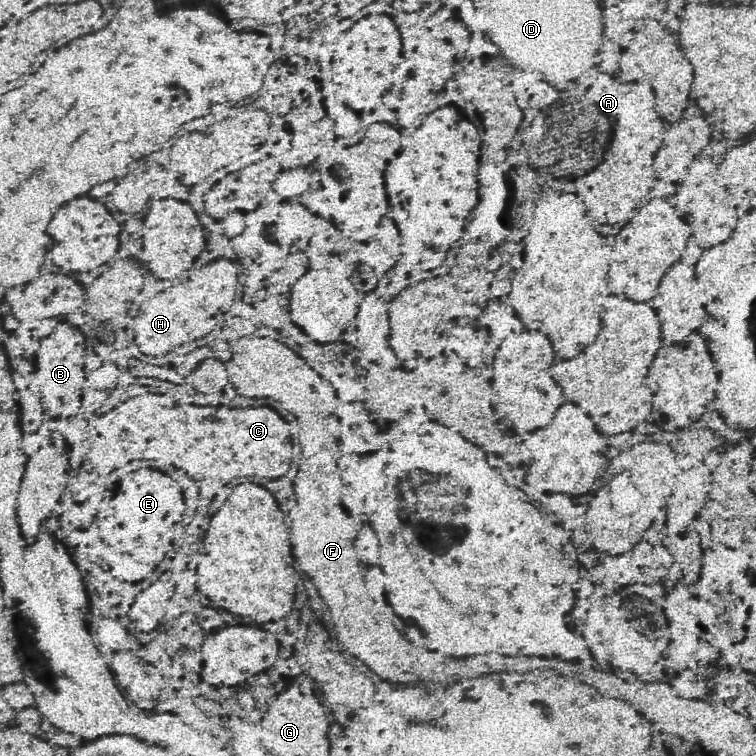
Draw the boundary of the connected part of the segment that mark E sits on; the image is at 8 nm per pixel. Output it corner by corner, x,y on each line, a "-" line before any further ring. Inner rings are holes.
136,470
128,476
124,476
120,482
116,482
112,486
112,490
106,492
106,504
100,508
100,512
92,520
90,530
74,540
74,550
80,552
82,556
98,558
102,568
106,572
110,572
110,576
114,576
116,580
140,582
140,580
146,580
152,574
152,570
156,568
156,564
164,558
164,554
170,548
172,538
174,538
172,522
180,522
182,514
184,514
182,492
170,476
166,476
164,472
158,472
158,470

